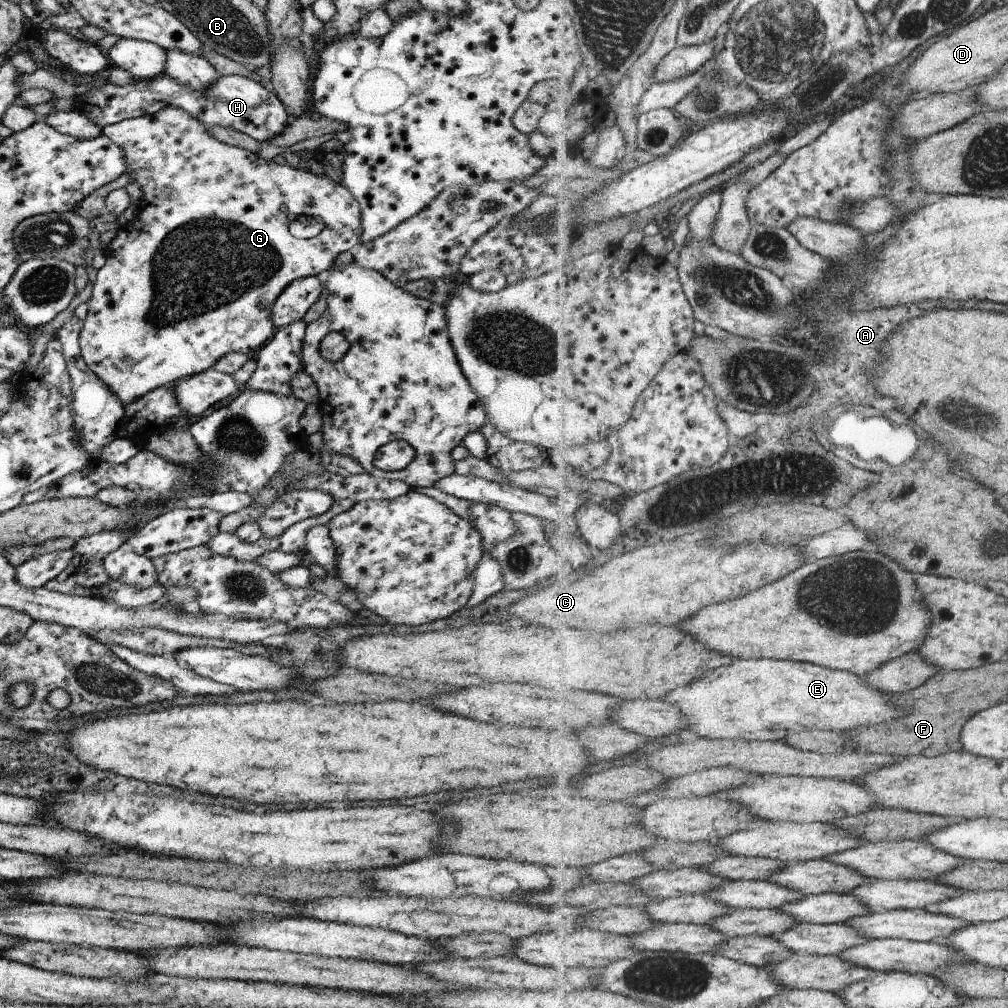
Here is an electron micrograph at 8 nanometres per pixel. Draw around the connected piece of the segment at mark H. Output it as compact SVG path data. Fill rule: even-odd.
M164 73L157 74L149 80L135 79L133 84L126 86L113 86L107 83L76 96L73 105L74 111L85 116L99 129L125 119L151 116L166 107L181 108L206 128L233 128L234 131L241 132L242 135L249 136L261 144L281 134L290 120L272 90L236 74L223 76L218 73L217 80L213 80L213 84L201 90L193 90L183 84L177 84L177 80L169 78Z

